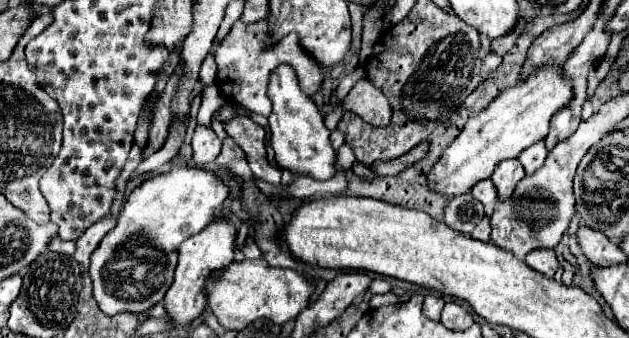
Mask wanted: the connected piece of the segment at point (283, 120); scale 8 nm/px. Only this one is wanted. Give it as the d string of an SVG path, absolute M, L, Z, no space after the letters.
M289 65L277 67L269 81L269 97L273 111L269 115L271 147L275 151L275 163L295 175L305 175L317 181L327 181L335 175L335 149L329 141L329 129L323 123L323 115L317 111L309 95L297 87L295 71Z

